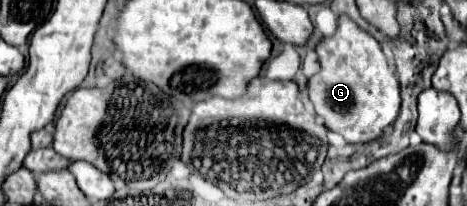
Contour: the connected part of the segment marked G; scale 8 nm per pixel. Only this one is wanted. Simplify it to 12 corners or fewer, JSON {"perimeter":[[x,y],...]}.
{"perimeter":[[341,16],[307,90],[349,144],[397,118],[379,42]]}

